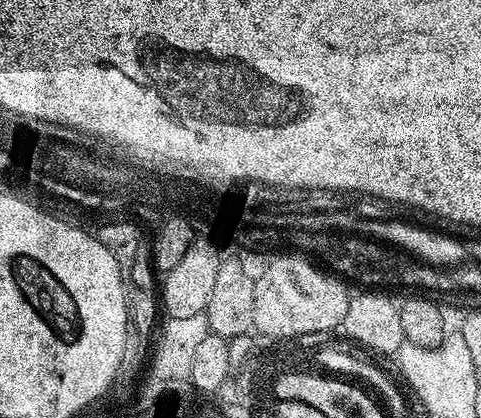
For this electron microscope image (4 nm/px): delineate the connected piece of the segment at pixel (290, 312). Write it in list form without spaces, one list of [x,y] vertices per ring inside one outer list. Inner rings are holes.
[[[254,256],[254,268],[266,268],[266,270],[264,270],[264,276],[262,276],[262,280],[260,280],[260,288],[258,288],[258,310],[260,310],[260,312],[256,310],[258,316],[256,316],[253,321],[254,326],[265,324],[265,320],[278,320],[277,323],[280,324],[280,326],[276,326],[276,330],[272,328],[271,333],[259,333],[256,335],[258,338],[264,336],[265,344],[266,336],[268,336],[268,344],[270,344],[274,338],[274,332],[276,332],[276,336],[279,334],[298,334],[301,338],[306,338],[308,334],[328,332],[334,328],[339,329],[343,325],[351,299],[344,298],[344,294],[342,294],[342,288],[345,283],[341,279],[336,280],[332,276],[326,276],[307,260],[309,259],[301,256],[295,256],[293,260],[287,257],[258,258],[258,256]]]

